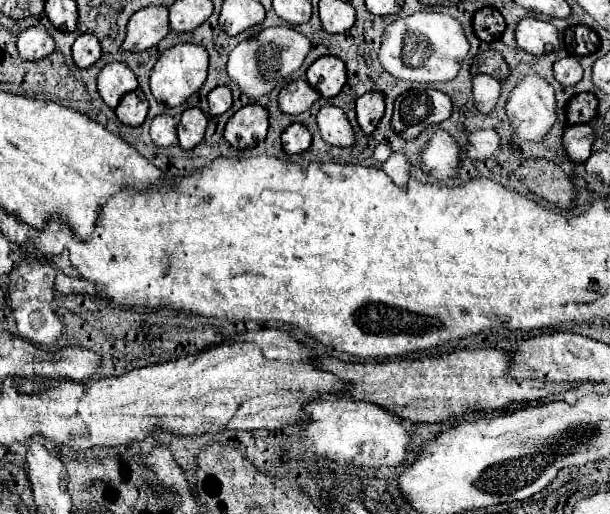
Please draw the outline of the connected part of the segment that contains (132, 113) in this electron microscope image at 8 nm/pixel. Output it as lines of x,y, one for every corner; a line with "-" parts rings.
140,88
128,92
116,108
118,120
128,126
140,126
146,118
146,112
148,112
148,100

